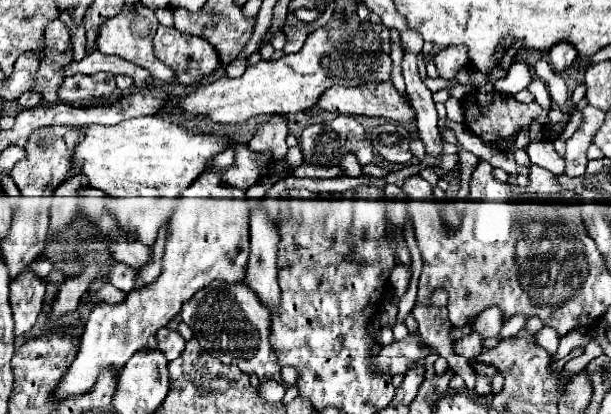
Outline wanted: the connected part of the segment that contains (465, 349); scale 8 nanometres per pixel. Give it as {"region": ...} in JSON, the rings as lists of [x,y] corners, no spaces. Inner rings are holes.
{"region":[[[472,332],[468,336],[462,336],[456,344],[454,344],[456,354],[466,356],[466,358],[476,358],[478,354],[482,354],[484,350],[484,338],[478,332]]]}

